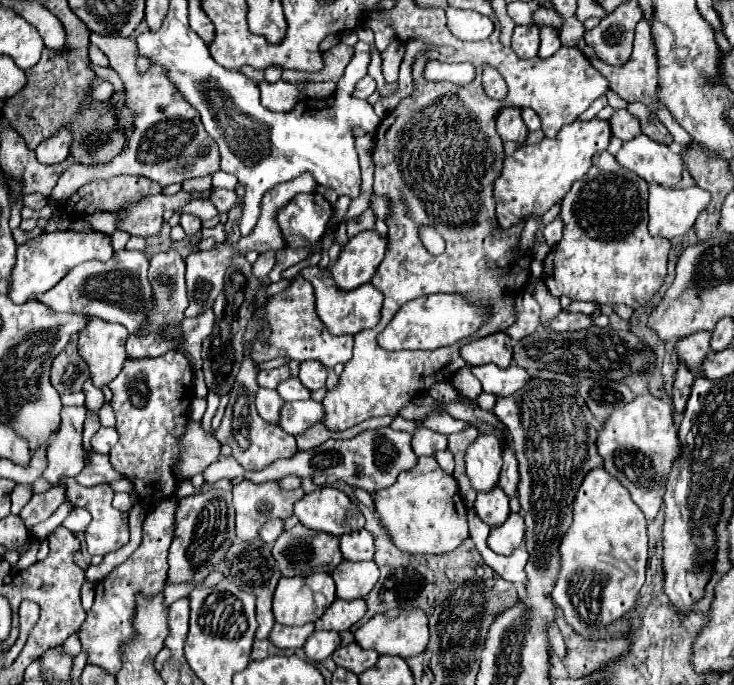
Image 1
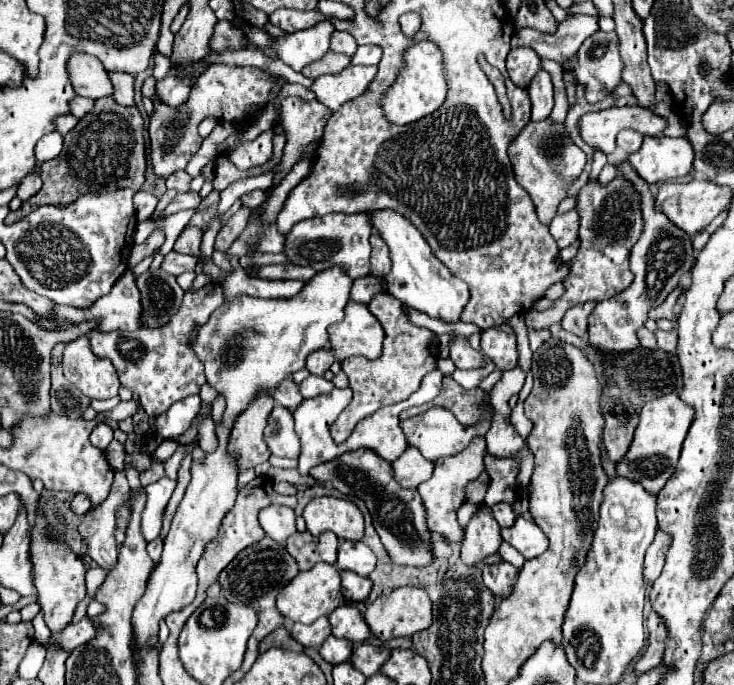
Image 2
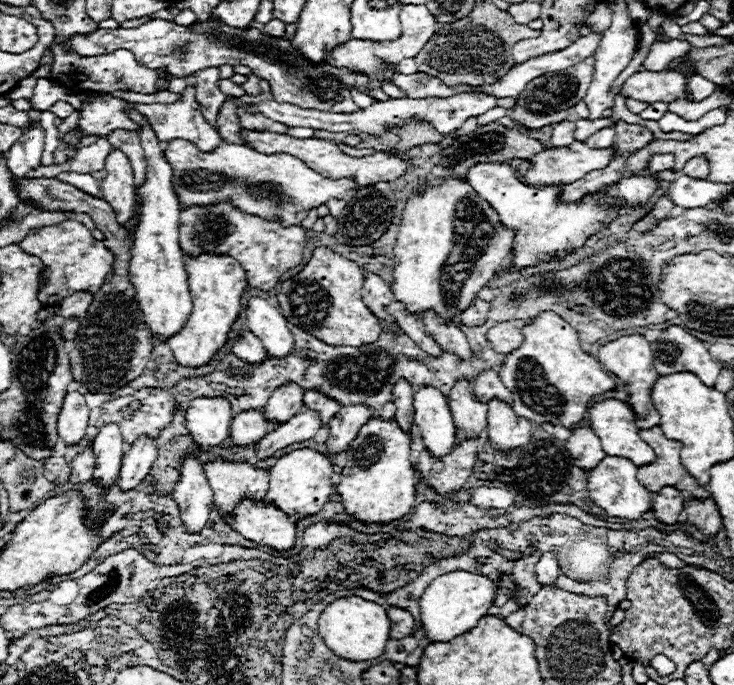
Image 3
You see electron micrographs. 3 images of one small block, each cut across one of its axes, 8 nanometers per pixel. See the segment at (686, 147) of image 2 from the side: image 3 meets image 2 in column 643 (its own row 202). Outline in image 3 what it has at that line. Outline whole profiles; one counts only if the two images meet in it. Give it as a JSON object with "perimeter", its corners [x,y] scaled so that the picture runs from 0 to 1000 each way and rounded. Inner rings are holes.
{"perimeter":[[[177,164],[180,175],[196,181],[188,190],[199,234],[202,234],[202,260],[191,274],[193,283],[193,309],[188,315],[188,333],[183,342],[180,359],[180,380],[177,380],[177,412],[185,423],[188,450],[196,458],[196,470],[207,485],[210,496],[229,499],[248,476],[262,455],[262,438],[256,426],[256,400],[251,391],[251,371],[243,359],[243,318],[245,318],[245,298],[234,277],[232,260],[234,245],[226,236],[218,204],[210,199],[204,184],[199,184],[196,172],[188,164]]]}

